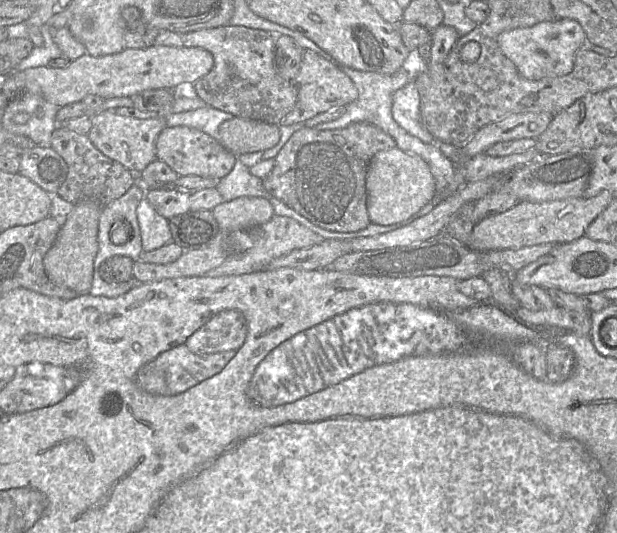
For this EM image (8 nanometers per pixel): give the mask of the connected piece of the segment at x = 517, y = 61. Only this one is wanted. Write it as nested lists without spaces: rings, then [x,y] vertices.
[[[573,19],[543,21],[531,27],[507,30],[497,39],[503,54],[515,64],[518,72],[529,80],[569,74],[573,70],[575,55],[585,40],[583,27]]]

